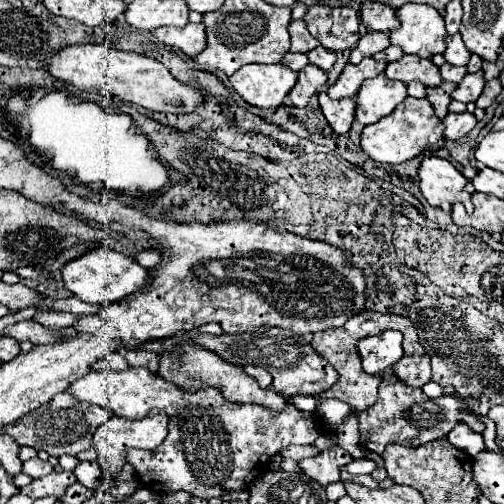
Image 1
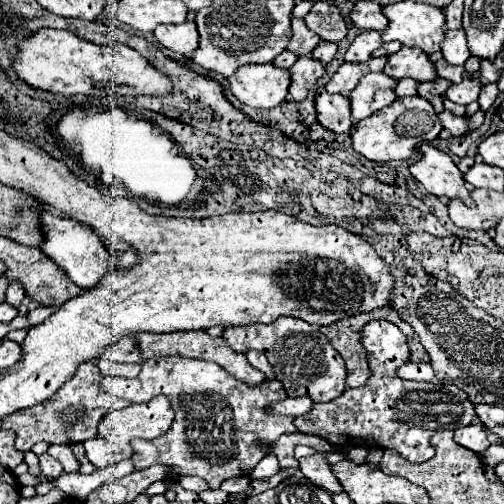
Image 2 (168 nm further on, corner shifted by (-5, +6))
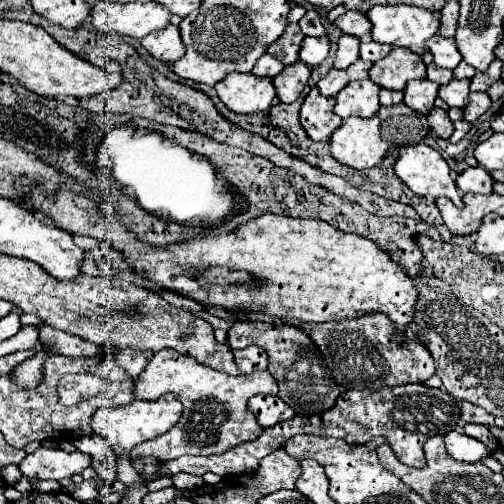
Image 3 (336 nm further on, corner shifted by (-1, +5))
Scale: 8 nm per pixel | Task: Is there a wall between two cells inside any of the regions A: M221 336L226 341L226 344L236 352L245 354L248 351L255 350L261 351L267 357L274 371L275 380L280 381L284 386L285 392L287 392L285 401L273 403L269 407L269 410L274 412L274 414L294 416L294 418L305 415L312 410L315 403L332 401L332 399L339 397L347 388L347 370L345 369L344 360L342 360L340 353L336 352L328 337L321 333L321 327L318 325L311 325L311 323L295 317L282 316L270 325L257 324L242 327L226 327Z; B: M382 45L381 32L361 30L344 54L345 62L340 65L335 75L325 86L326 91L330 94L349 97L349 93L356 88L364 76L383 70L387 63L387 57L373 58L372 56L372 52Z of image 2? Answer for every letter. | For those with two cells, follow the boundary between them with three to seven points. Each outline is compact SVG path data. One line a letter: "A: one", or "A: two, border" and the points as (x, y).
A: two, border (287, 397), (306, 395), (315, 402)
B: two, border (372, 58), (364, 62), (345, 62)

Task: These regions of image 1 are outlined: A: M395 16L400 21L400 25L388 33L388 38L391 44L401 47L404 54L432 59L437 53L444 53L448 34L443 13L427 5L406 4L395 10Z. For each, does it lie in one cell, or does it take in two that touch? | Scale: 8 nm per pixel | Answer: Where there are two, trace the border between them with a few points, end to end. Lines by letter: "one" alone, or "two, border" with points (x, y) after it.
A: one

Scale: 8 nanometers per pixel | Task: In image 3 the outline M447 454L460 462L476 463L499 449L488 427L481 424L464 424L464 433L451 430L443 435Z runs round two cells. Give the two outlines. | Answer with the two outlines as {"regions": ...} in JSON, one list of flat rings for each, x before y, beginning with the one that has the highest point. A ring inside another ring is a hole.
{"regions":[[[466,423,464,424,464,433,470,437,476,437,476,440,483,442,490,450,496,451,499,449,498,441,492,437,488,427,481,424]],[[451,430,448,434,443,435,443,439,445,440,447,454,460,462,480,462,482,458,493,453,483,442,476,440,476,437,470,437,456,430]]]}

